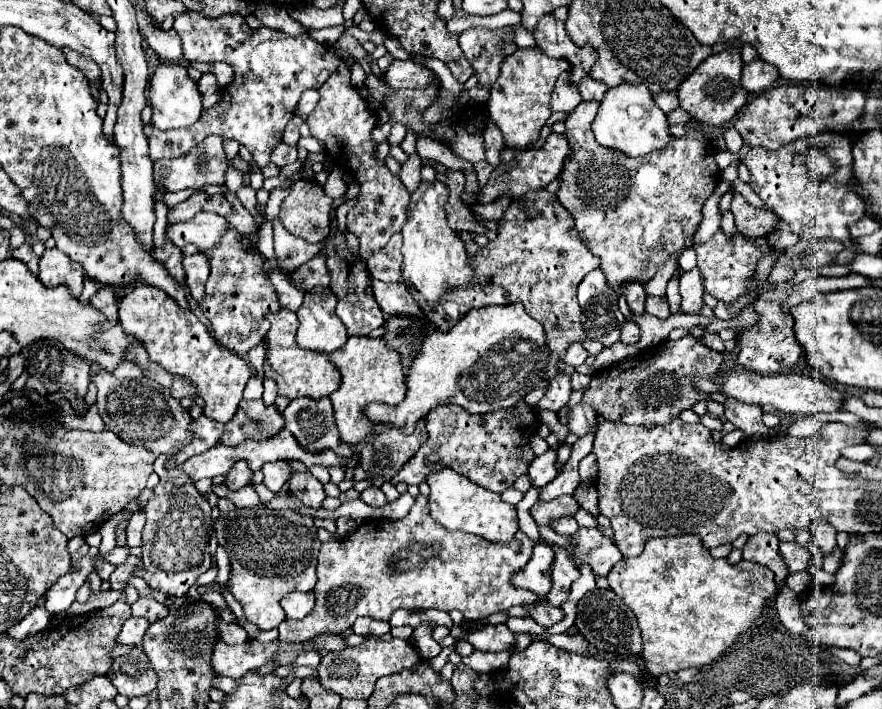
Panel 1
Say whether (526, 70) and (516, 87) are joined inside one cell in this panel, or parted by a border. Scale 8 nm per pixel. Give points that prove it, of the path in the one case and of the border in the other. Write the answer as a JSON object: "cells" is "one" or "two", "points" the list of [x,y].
{"cells":"one","points":[[525,80]]}

